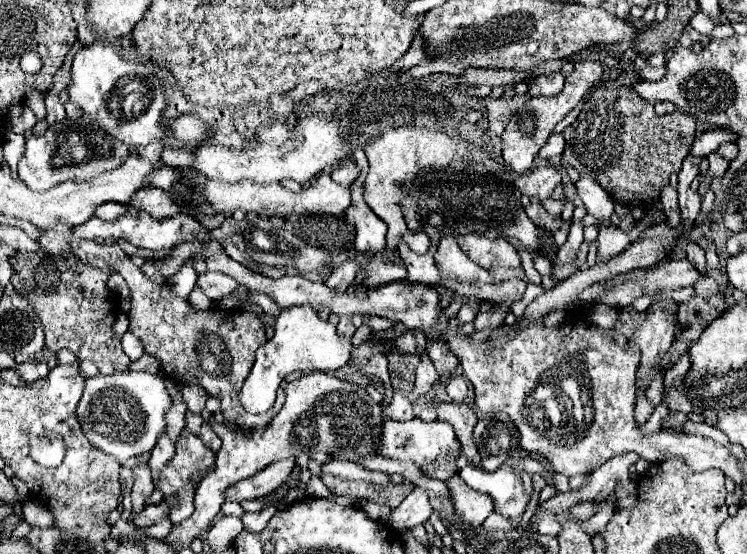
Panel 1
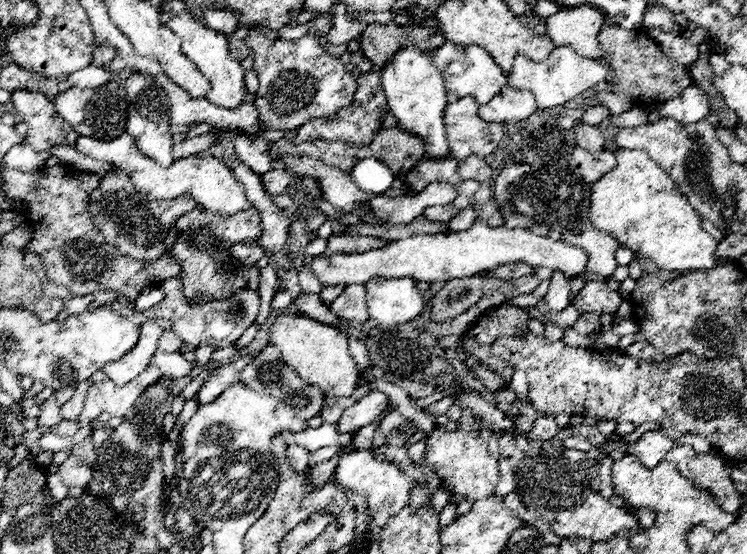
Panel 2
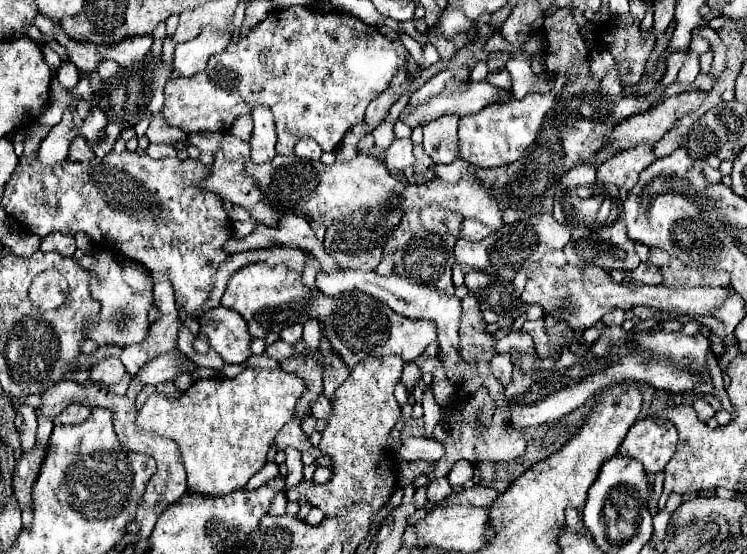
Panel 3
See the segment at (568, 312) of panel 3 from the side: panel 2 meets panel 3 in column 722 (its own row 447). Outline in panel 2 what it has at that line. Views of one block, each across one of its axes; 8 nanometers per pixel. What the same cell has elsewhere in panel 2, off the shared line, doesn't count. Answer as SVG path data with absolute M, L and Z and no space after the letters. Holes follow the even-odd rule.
M288 446L288 450L286 450L286 458L288 458L288 464L292 466L292 470L300 472L300 470L306 470L310 454L308 454L302 446Z

